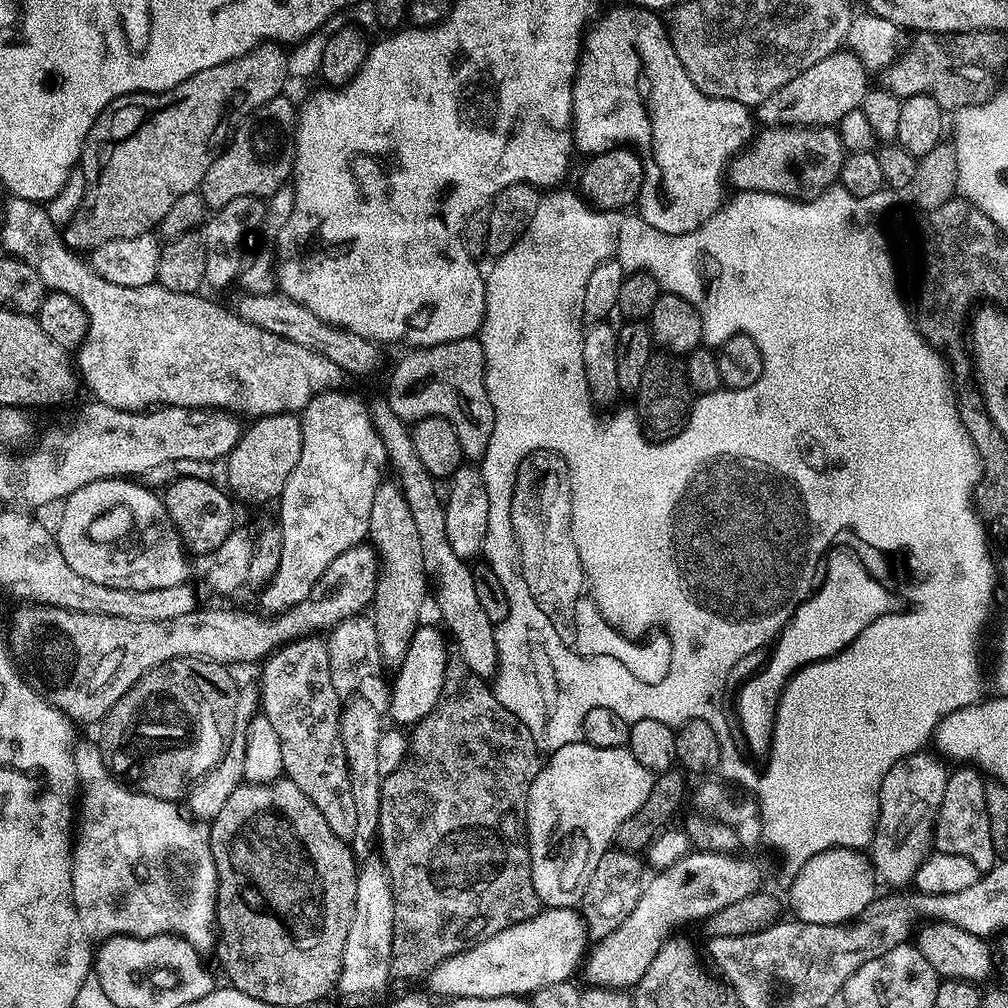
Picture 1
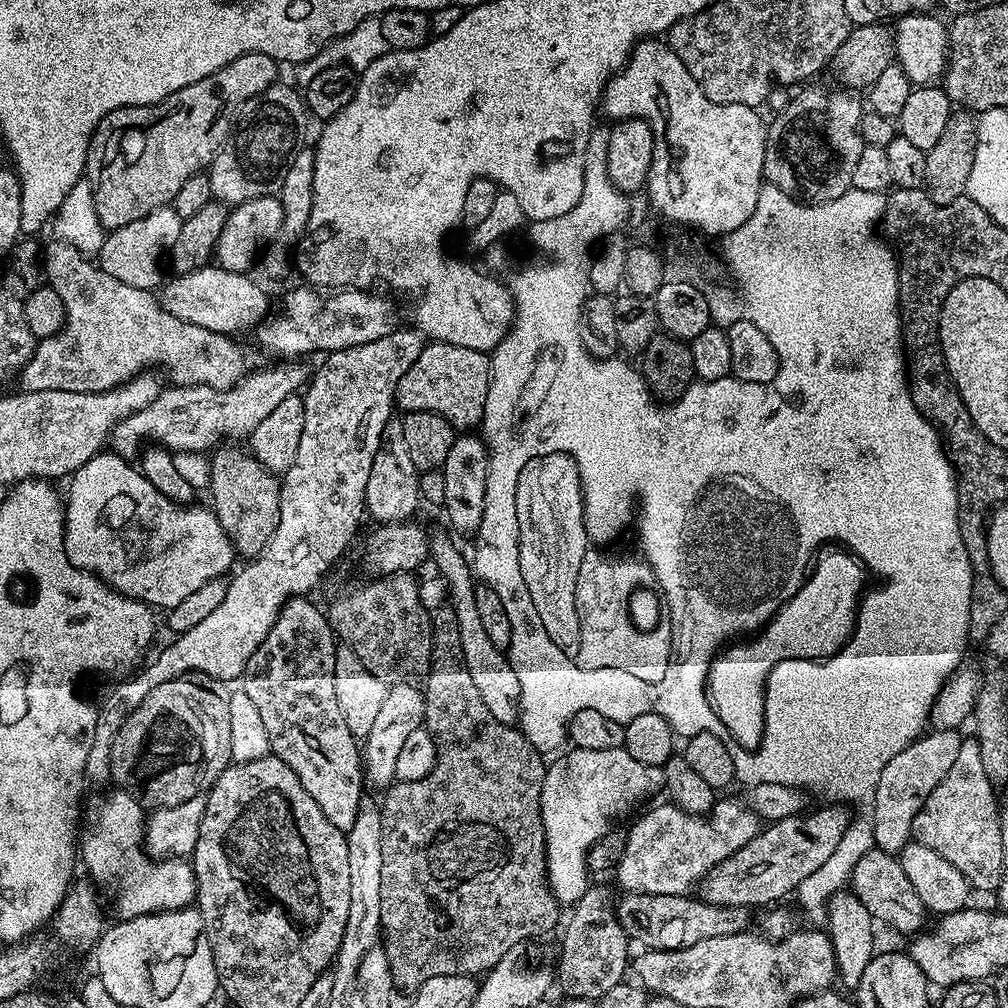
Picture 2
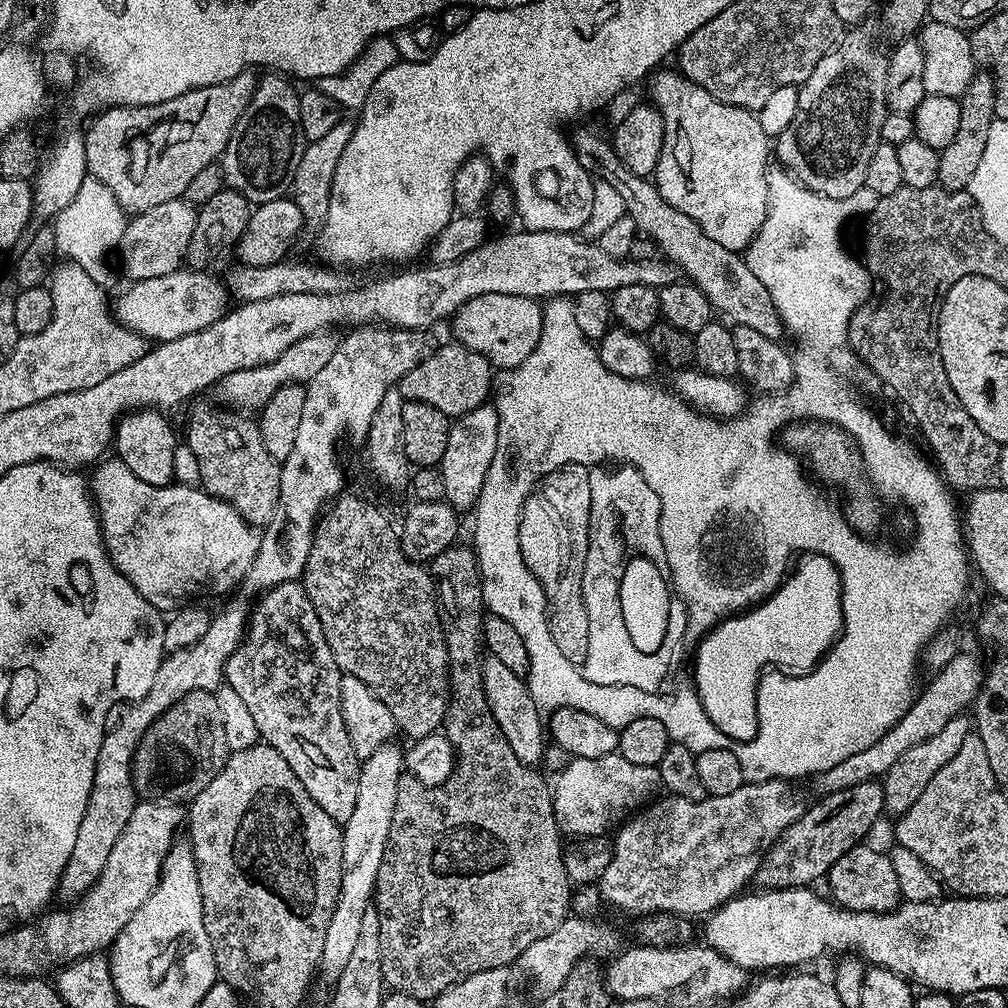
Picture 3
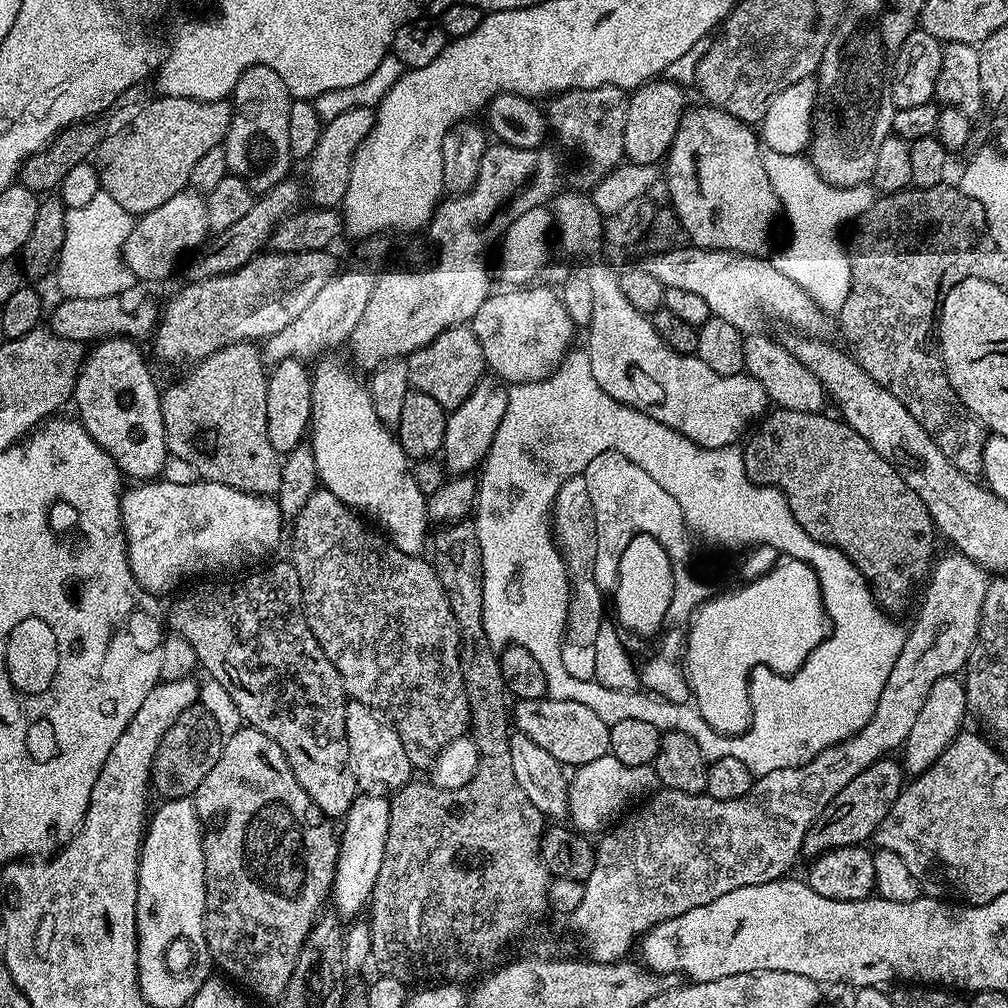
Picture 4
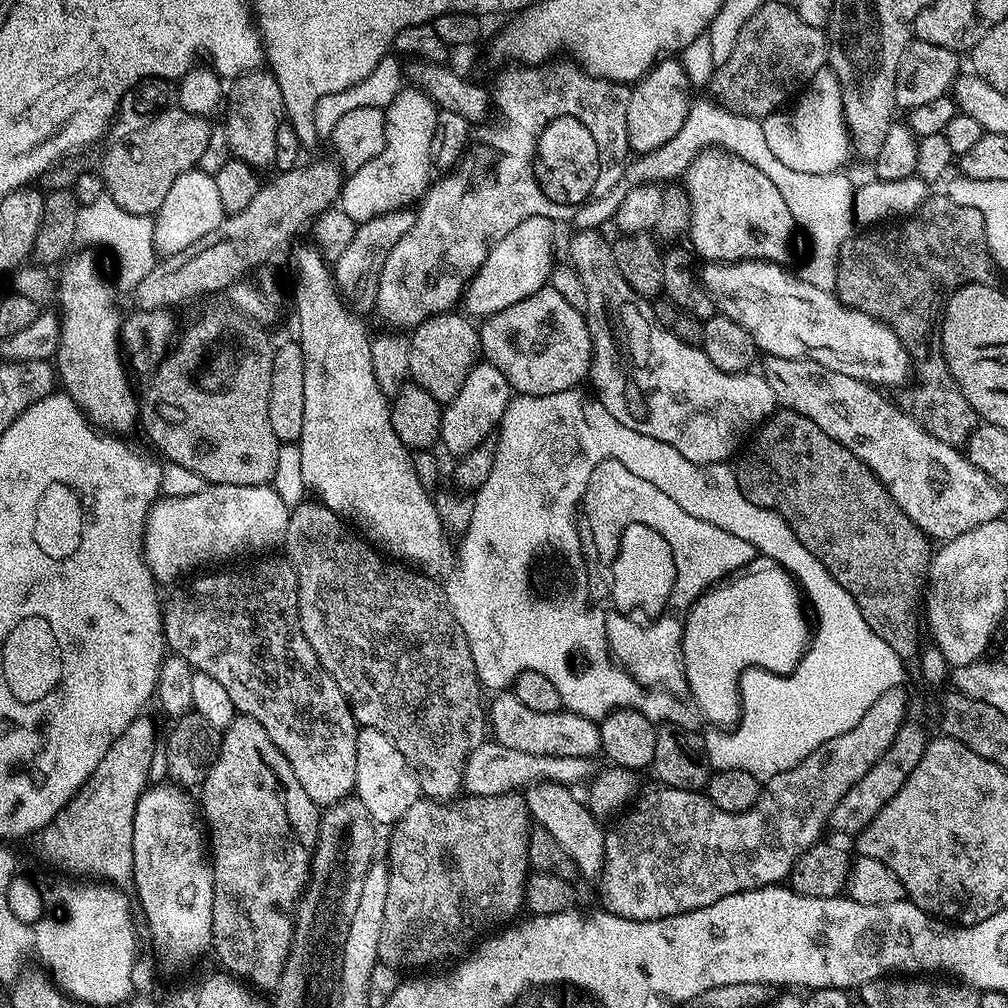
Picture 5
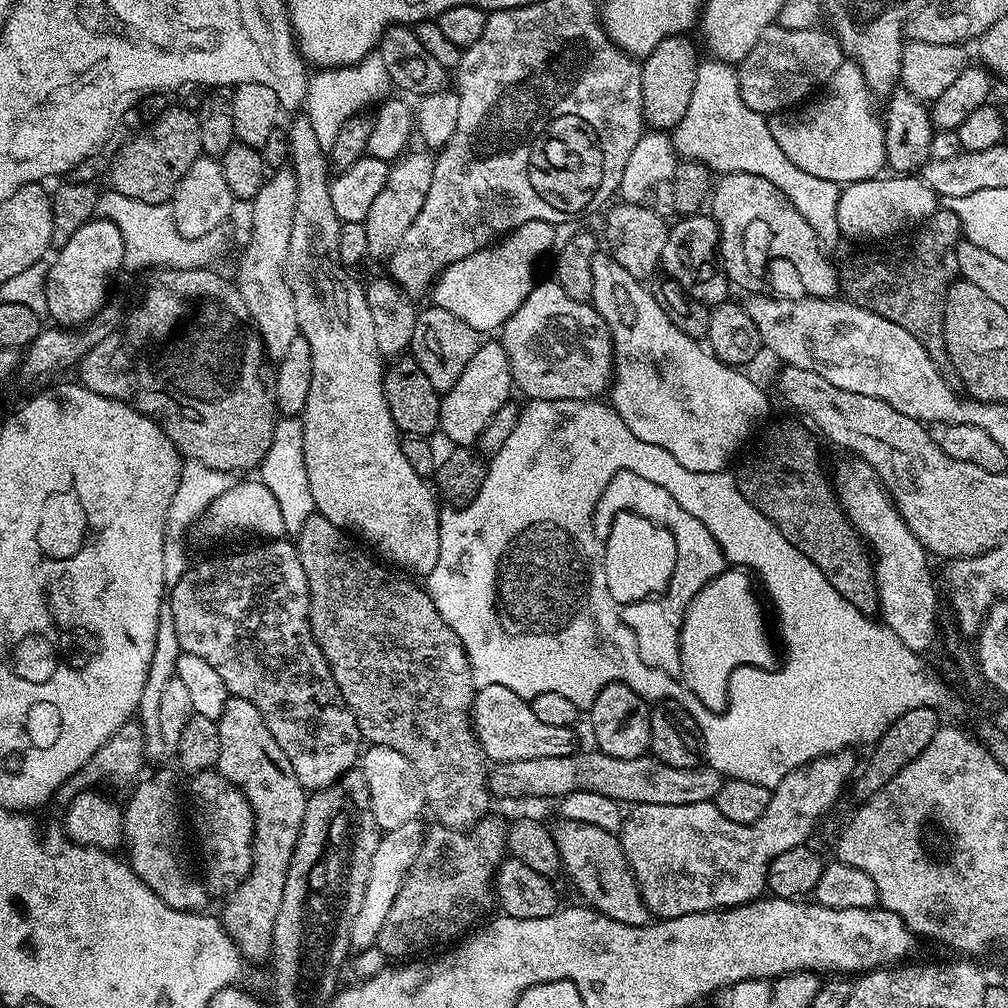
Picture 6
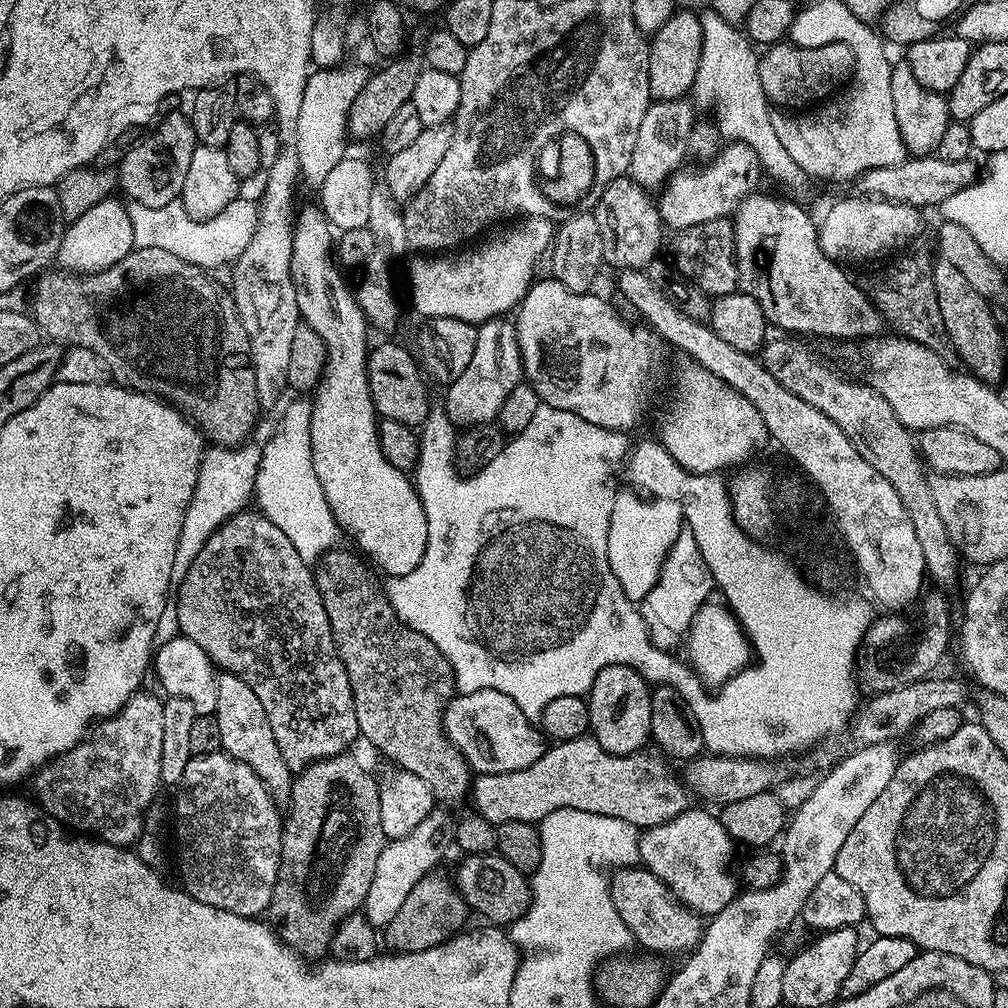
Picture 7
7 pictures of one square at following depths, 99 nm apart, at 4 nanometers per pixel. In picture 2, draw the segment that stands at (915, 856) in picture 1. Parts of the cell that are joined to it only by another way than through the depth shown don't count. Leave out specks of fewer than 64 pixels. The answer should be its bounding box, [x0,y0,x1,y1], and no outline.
[870,729,962,854]

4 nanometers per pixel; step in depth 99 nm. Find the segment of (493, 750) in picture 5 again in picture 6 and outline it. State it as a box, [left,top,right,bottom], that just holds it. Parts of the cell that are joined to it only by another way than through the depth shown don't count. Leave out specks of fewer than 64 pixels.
[488,750,722,806]

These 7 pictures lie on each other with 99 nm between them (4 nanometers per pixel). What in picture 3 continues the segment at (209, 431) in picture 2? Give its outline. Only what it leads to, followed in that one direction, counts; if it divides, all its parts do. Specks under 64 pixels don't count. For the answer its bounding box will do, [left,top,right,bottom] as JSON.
[214,330,338,410]

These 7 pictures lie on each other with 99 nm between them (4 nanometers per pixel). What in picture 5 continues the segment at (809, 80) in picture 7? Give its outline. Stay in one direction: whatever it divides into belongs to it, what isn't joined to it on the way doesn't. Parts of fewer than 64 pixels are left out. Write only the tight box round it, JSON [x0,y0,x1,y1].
[710,2,828,118]

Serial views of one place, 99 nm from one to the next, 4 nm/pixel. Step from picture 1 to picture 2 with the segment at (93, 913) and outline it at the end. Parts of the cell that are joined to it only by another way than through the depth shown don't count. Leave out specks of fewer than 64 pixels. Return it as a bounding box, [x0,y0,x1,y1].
[78,790,196,920]

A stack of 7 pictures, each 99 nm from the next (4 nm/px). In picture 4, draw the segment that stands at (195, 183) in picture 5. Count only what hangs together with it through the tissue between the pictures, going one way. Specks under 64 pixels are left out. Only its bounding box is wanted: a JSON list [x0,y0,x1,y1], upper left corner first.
[123,190,210,281]

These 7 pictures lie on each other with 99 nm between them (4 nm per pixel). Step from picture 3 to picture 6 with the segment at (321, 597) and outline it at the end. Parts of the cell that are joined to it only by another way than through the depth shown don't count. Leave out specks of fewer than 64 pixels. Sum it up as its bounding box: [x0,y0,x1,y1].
[294,516,490,832]

